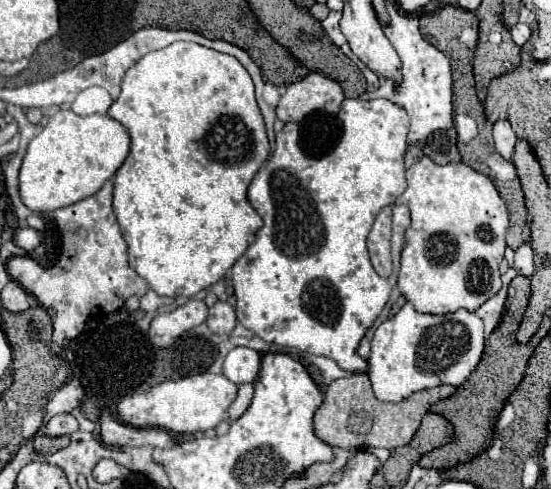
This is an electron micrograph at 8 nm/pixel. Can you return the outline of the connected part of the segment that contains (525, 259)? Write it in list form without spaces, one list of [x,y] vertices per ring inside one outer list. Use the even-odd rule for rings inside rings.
[[[522,244],[518,250],[516,250],[516,256],[514,256],[514,270],[522,276],[532,276],[534,274],[534,262],[533,262],[533,249],[530,248],[530,244]]]

